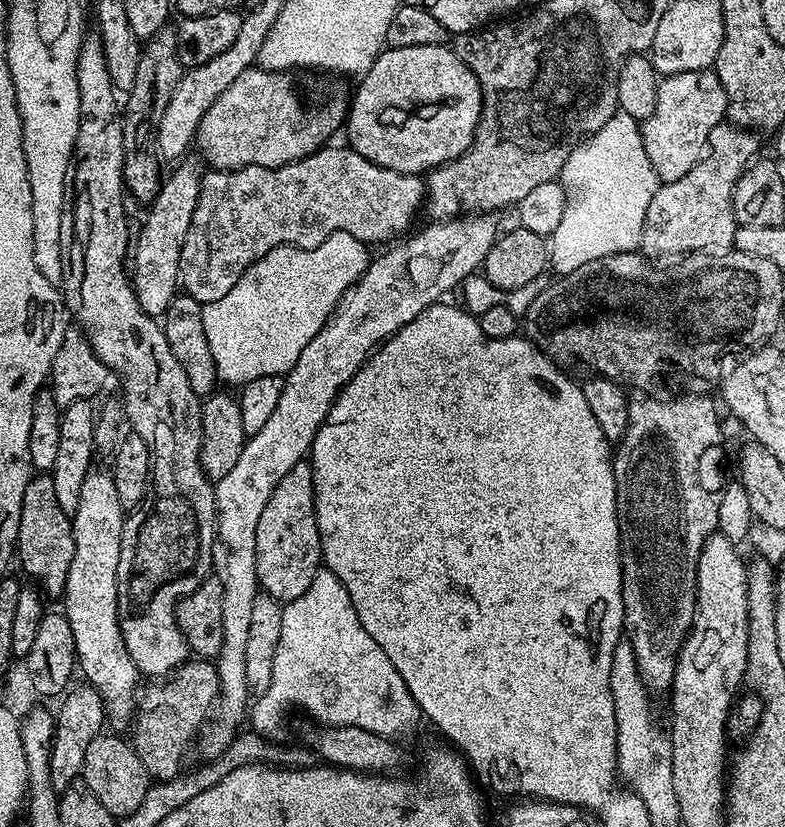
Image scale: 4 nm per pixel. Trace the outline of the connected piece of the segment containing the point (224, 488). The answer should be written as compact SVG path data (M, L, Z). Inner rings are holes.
M477 213L471 216L451 217L445 221L433 221L430 226L420 231L417 236L409 235L399 242L393 243L389 252L369 263L368 269L340 295L340 301L328 321L306 342L306 350L298 354L298 362L284 376L282 395L278 398L278 406L274 406L274 414L262 425L258 434L247 437L244 449L238 457L238 462L226 474L226 478L215 481L216 490L216 540L212 544L212 572L222 582L222 646L220 655L215 657L216 673L220 683L220 694L214 705L216 720L209 719L199 729L198 744L204 758L215 758L228 749L237 735L236 727L240 719L245 719L249 707L250 689L246 682L246 638L250 631L250 613L254 607L254 598L258 595L256 582L256 531L258 518L262 518L262 509L270 502L270 494L274 494L274 486L282 482L282 478L295 464L301 463L309 455L316 431L324 425L324 419L337 392L350 382L350 378L359 373L364 361L390 337L397 335L406 322L410 322L422 310L439 303L446 292L457 289L462 281L475 273L487 257L499 237L500 229L487 213Z

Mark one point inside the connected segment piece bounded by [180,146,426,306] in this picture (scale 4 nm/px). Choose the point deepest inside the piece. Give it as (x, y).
(240, 216)

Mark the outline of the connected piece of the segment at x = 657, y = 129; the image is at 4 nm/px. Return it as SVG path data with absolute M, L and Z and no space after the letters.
M715 71L679 72L673 76L665 76L657 83L656 101L652 111L644 117L639 125L640 140L646 150L646 158L650 158L650 166L654 166L657 181L669 184L678 182L682 174L690 174L690 170L706 151L710 138L710 130L714 126L725 123L728 114L728 99L722 90L722 82L718 82Z

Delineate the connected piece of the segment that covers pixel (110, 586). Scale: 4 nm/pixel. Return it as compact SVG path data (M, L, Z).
M93 470L86 474L86 482L82 482L82 499L78 502L78 510L71 516L72 518L72 533L74 534L74 562L70 562L70 574L66 578L66 586L64 587L64 594L62 597L62 611L64 617L70 622L70 630L74 630L74 646L76 647L76 659L78 661L79 671L84 671L84 676L89 685L95 688L99 696L104 699L104 714L109 725L112 724L113 729L124 730L120 728L129 727L130 713L134 708L134 697L136 692L136 679L138 679L138 673L136 670L136 664L130 658L130 654L126 650L126 642L122 638L122 630L120 629L120 619L118 618L118 554L122 550L122 530L124 529L124 521L126 519L126 509L122 506L122 502L118 502L118 490L114 490L114 478L111 471Z

